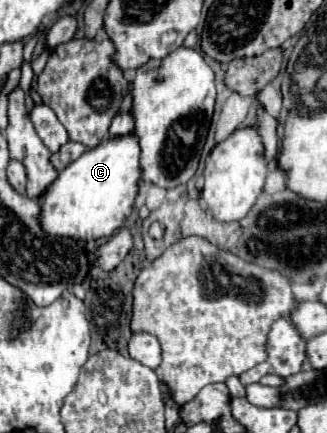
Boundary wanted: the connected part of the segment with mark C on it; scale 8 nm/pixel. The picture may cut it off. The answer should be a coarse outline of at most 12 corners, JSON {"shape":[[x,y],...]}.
{"shape":[[137,137],[97,145],[39,197],[41,229],[111,237],[139,193]]}

